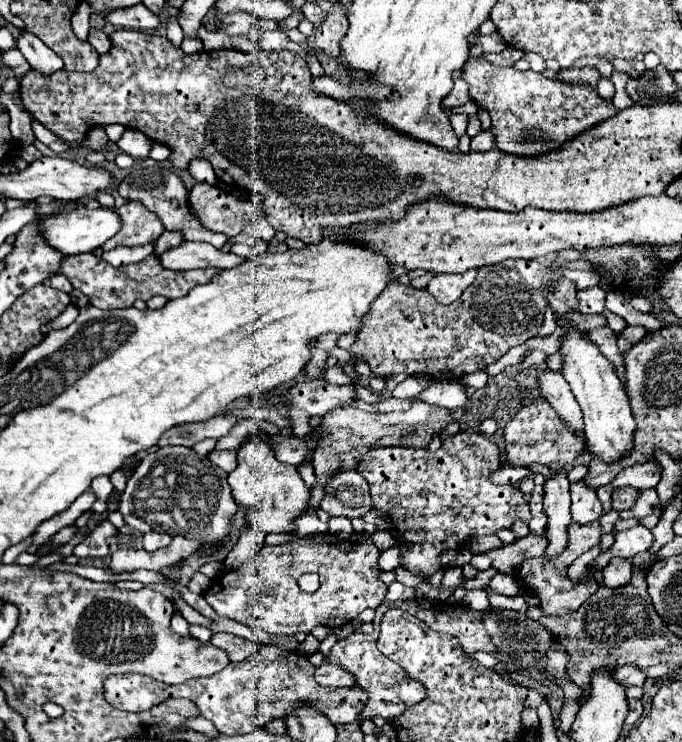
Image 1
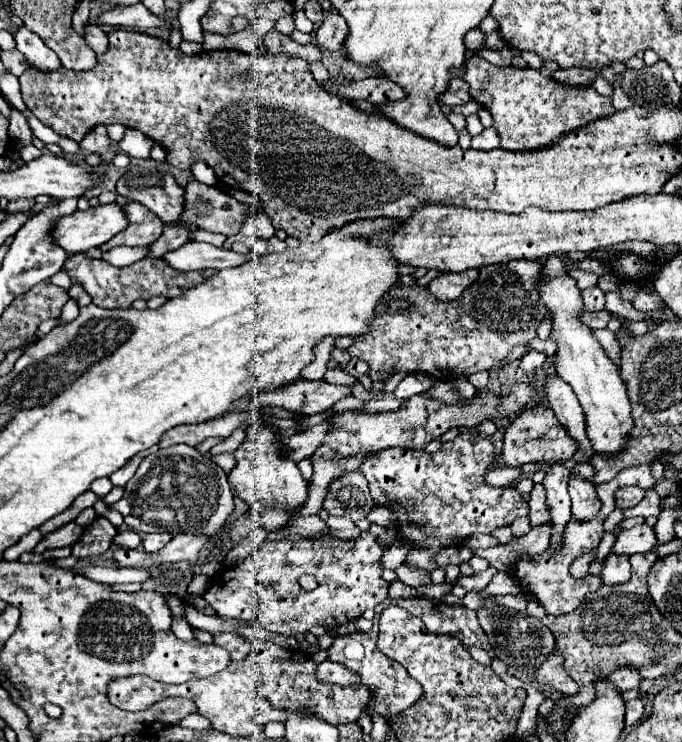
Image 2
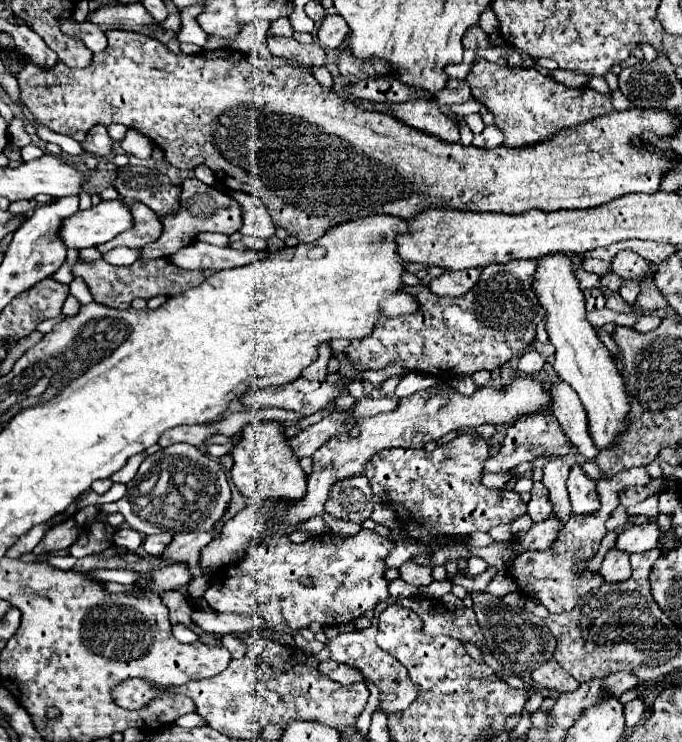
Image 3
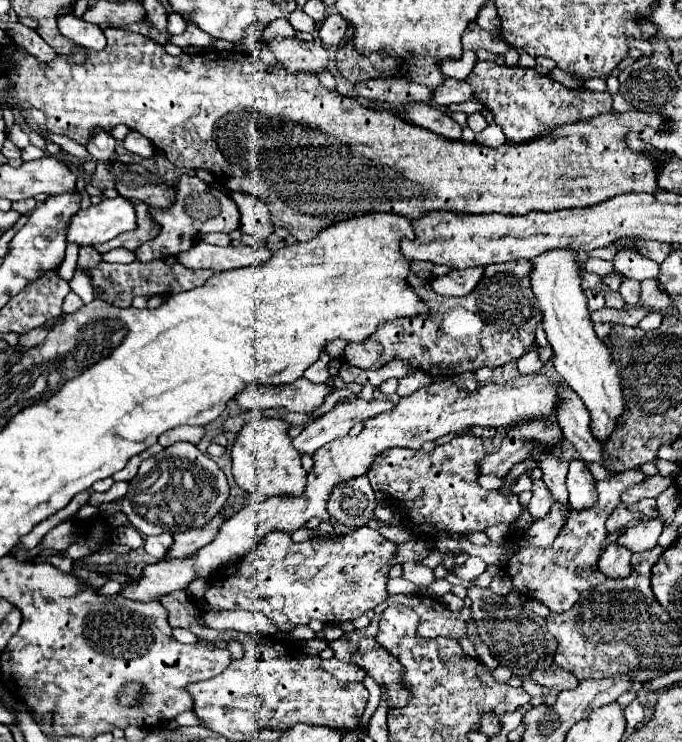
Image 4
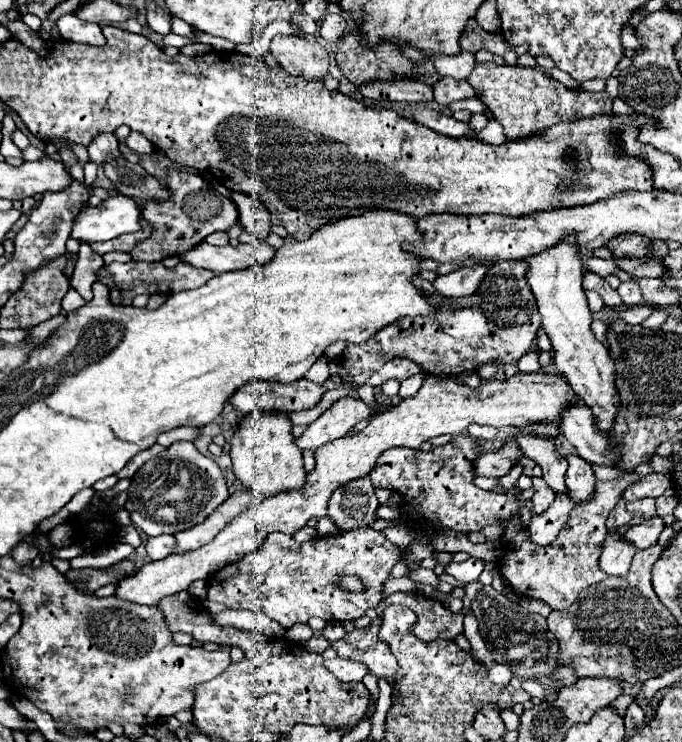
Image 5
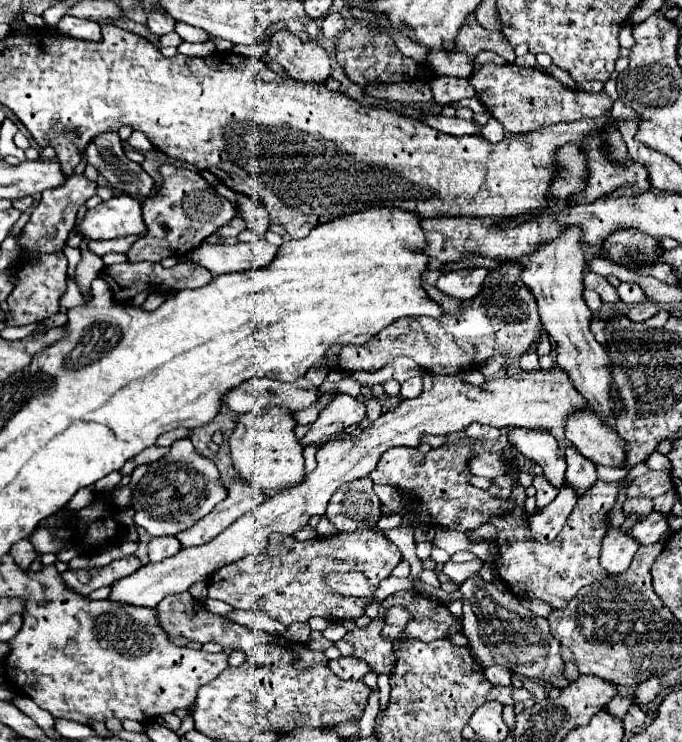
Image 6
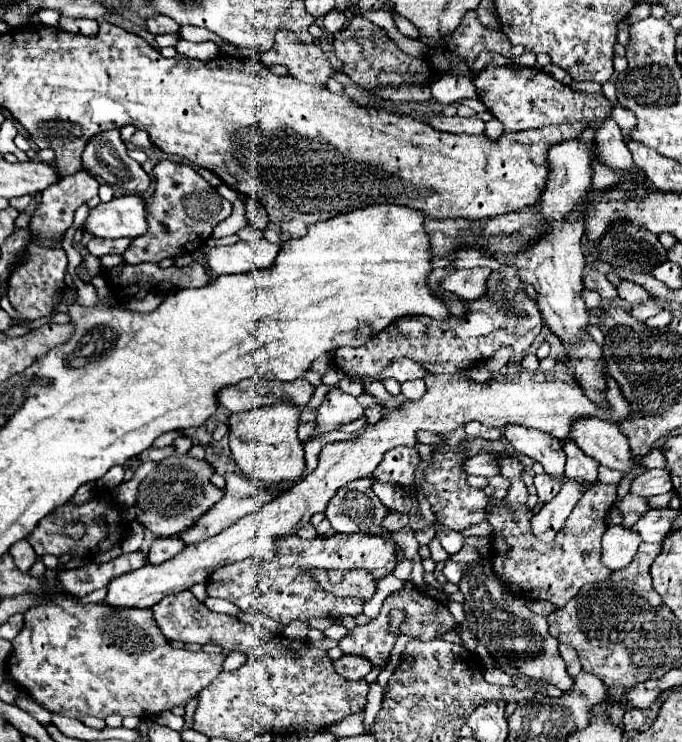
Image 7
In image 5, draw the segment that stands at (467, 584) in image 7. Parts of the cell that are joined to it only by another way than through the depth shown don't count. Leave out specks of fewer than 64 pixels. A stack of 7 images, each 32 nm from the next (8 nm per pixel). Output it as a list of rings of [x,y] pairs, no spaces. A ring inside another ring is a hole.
[[[470,582],[464,586],[466,596],[472,602],[472,614],[480,624],[480,636],[486,642],[488,650],[496,656],[498,664],[510,666],[516,678],[532,678],[534,674],[552,674],[558,666],[558,644],[554,636],[548,632],[546,618],[522,610],[522,606],[508,600],[508,596],[496,592],[492,586],[482,586],[480,582]]]

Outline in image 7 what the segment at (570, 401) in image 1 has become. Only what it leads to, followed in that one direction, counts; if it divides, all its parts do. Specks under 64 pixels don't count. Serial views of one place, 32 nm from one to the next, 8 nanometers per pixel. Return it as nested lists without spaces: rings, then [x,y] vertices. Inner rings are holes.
[[[588,416],[572,422],[568,440],[576,442],[582,452],[588,452],[588,456],[600,462],[602,466],[620,470],[624,474],[636,468],[628,446],[628,438],[622,436],[616,424]]]

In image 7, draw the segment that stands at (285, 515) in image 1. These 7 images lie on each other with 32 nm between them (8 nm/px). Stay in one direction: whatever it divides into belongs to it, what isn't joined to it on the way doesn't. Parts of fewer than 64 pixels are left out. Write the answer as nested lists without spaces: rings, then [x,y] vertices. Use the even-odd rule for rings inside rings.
[[[274,404],[230,416],[232,458],[240,472],[254,484],[262,484],[268,490],[280,490],[280,486],[290,486],[286,482],[298,482],[304,476],[304,450],[296,436],[298,414],[298,408],[288,404]]]

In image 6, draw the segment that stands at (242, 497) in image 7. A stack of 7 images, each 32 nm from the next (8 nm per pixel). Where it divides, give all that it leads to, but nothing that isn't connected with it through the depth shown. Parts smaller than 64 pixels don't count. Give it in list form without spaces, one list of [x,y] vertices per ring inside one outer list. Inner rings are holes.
[[[236,480],[228,488],[228,498],[222,500],[208,516],[204,516],[198,524],[192,528],[178,532],[176,538],[182,548],[190,546],[200,546],[206,540],[212,540],[216,534],[220,534],[224,528],[228,528],[236,518],[240,518],[244,512],[252,510],[260,502],[264,502],[266,496],[262,492],[256,492],[250,484],[244,480]]]

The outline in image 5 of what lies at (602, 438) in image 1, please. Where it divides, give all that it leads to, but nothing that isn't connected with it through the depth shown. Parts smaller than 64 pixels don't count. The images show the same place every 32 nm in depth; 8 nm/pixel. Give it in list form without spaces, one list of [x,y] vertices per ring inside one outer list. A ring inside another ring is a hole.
[[[568,238],[556,248],[548,248],[540,252],[540,256],[530,256],[526,262],[530,266],[530,270],[526,272],[526,280],[538,300],[542,328],[552,342],[554,366],[558,374],[568,380],[572,390],[592,410],[600,432],[610,432],[622,400],[616,388],[614,360],[610,358],[608,348],[594,338],[594,332],[590,328],[592,312],[586,304],[586,296],[582,290],[584,266],[580,260],[580,252],[574,246],[574,240]]]

